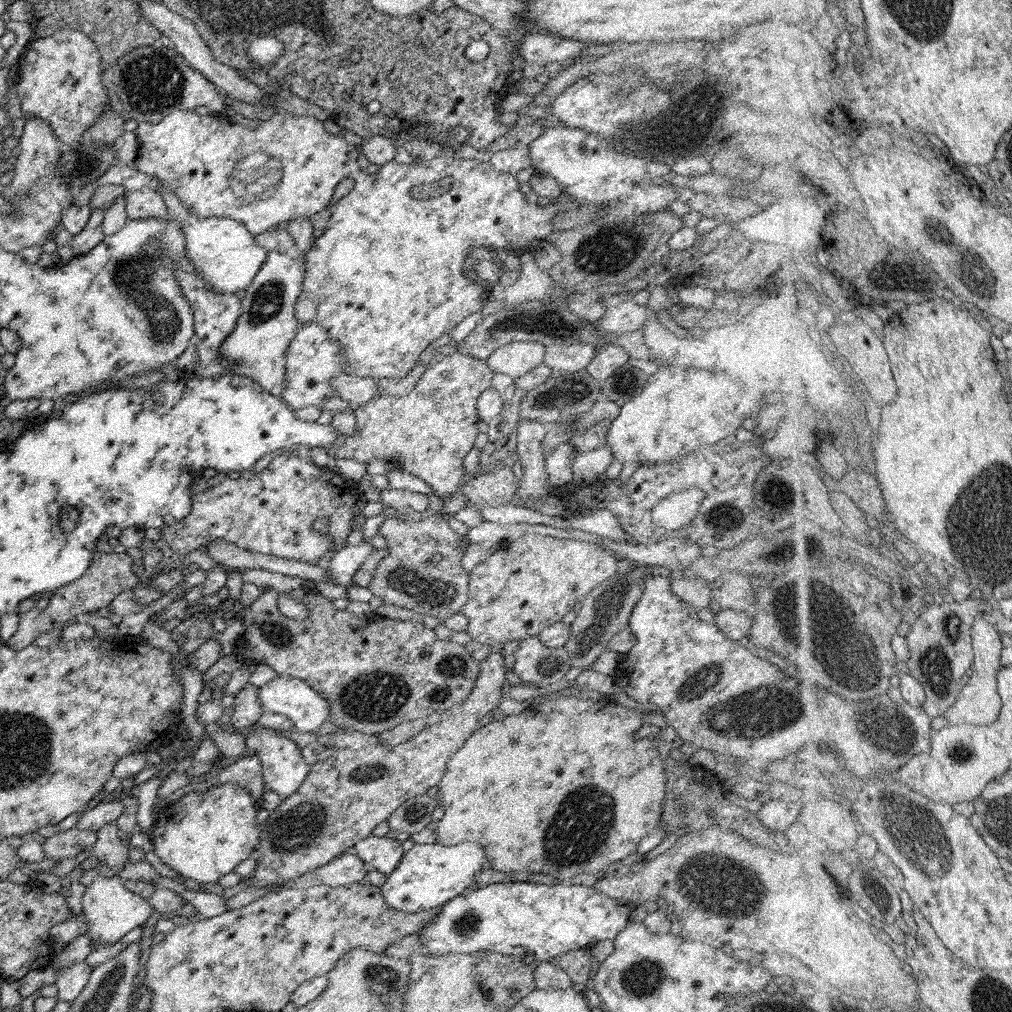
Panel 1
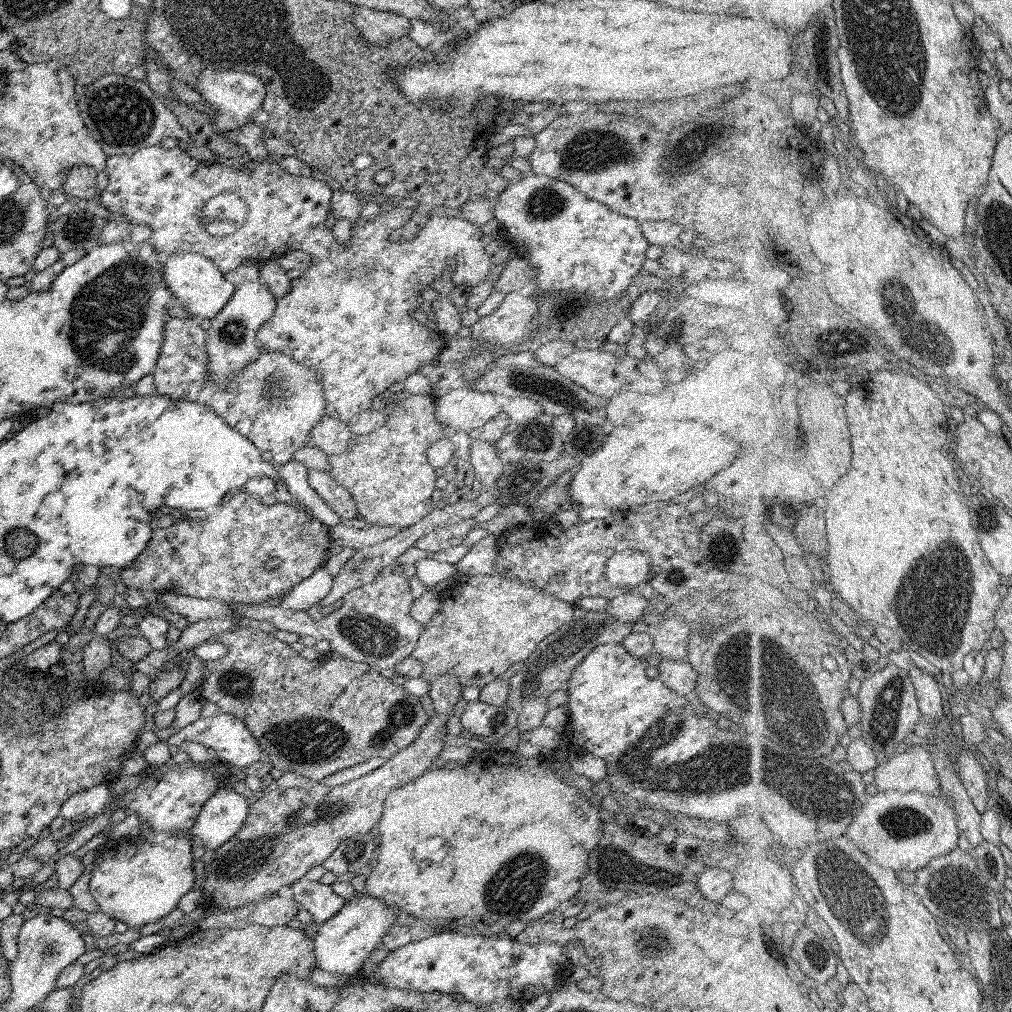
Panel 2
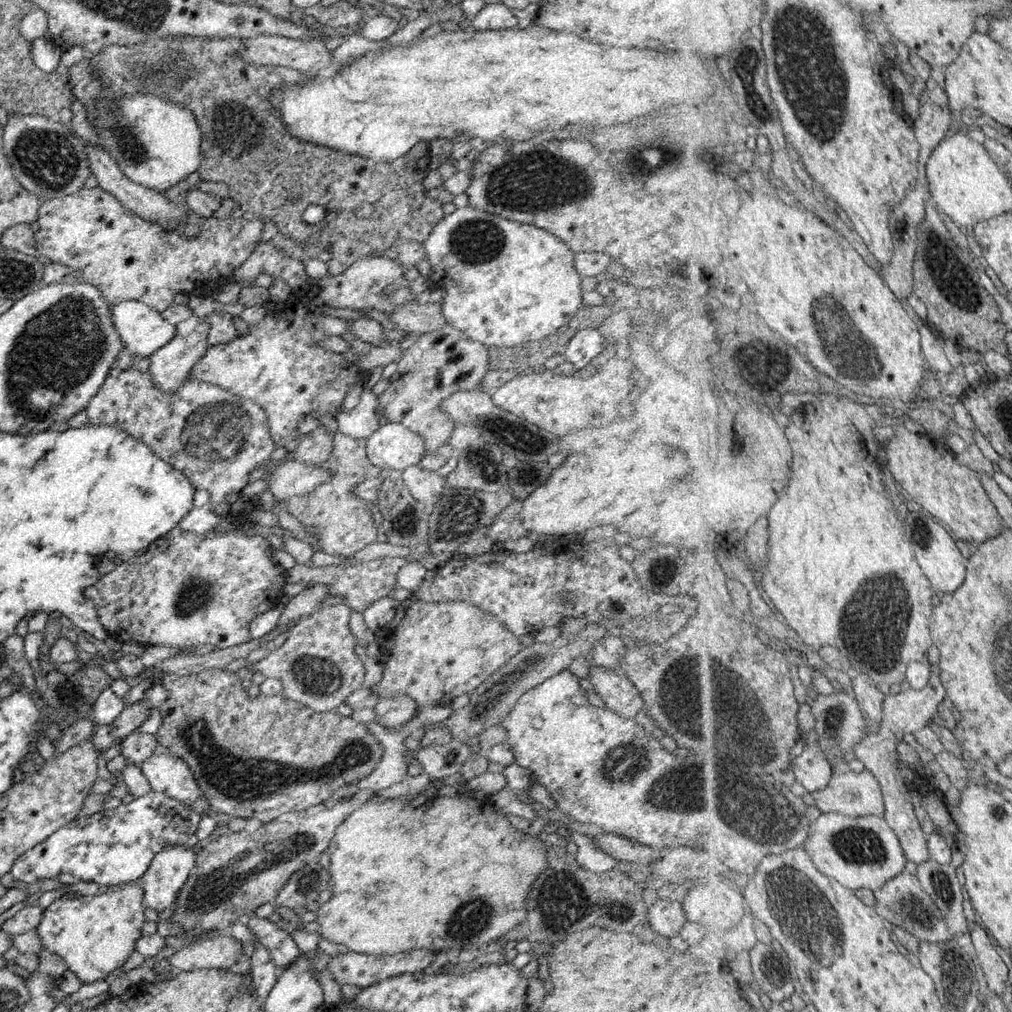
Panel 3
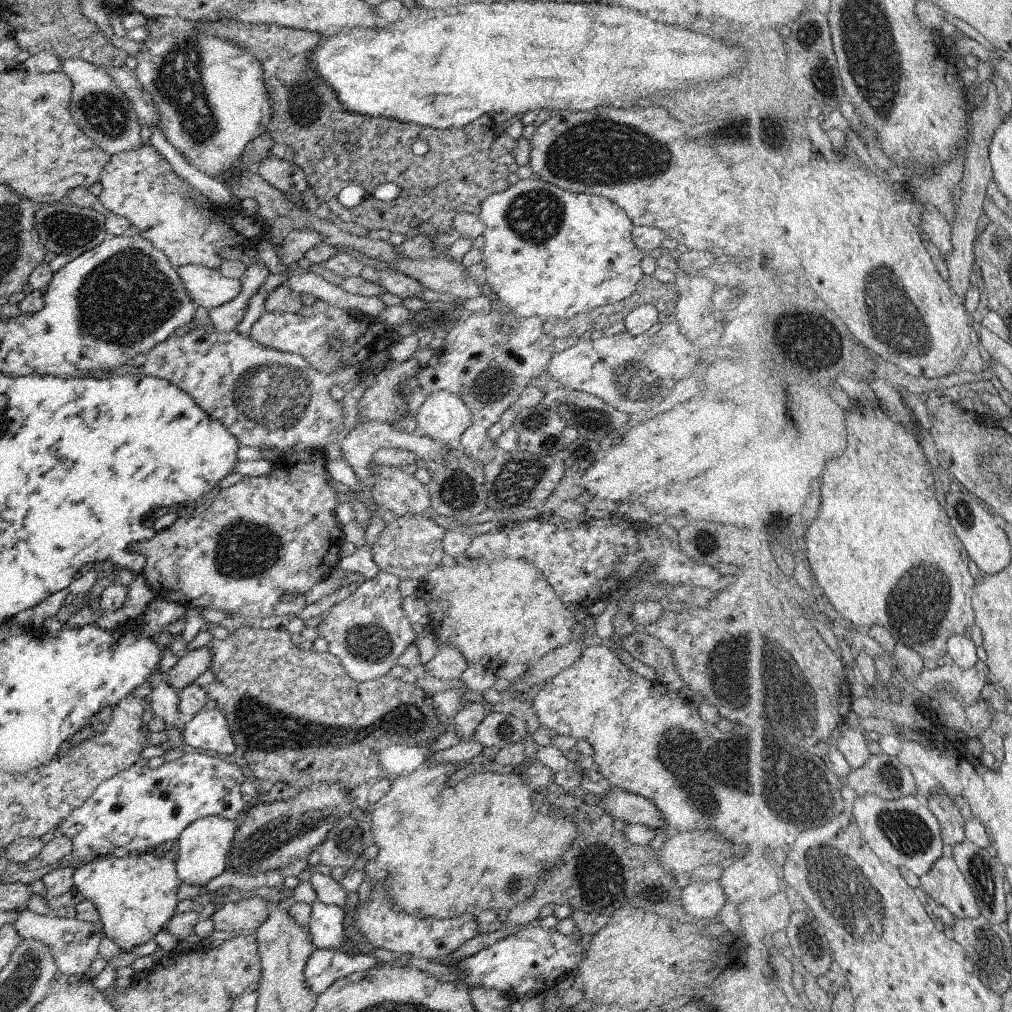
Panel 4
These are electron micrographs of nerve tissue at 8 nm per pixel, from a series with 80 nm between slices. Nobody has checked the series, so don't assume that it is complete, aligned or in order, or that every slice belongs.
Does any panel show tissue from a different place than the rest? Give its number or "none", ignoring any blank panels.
none

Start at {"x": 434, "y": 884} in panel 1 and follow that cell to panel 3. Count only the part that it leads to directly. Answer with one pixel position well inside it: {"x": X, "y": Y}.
{"x": 297, "y": 993}

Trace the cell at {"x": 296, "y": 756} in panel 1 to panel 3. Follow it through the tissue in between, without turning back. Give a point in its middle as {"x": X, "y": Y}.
{"x": 169, "y": 870}

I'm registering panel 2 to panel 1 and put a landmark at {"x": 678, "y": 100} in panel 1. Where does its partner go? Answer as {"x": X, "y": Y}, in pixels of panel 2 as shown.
{"x": 653, "y": 157}

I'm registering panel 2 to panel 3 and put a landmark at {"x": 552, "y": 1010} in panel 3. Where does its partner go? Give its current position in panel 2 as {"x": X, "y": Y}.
{"x": 592, "y": 980}

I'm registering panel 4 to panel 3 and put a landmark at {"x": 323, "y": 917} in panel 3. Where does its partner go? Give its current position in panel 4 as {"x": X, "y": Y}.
{"x": 366, "y": 880}

